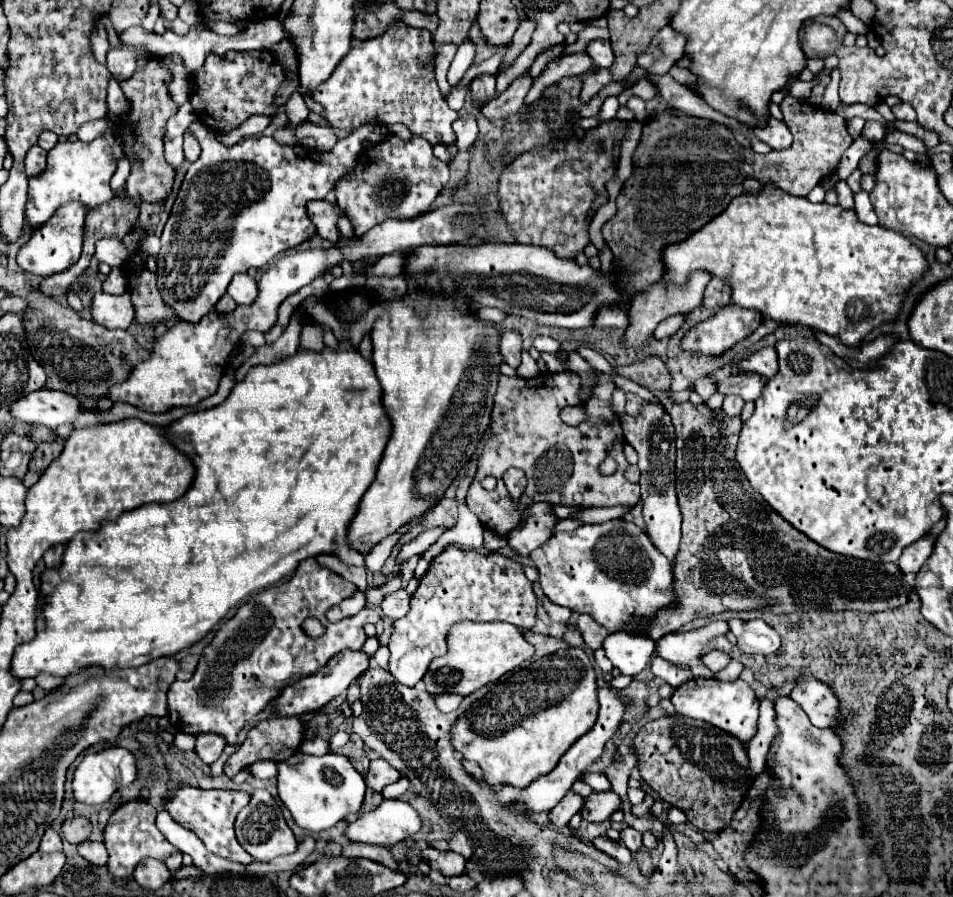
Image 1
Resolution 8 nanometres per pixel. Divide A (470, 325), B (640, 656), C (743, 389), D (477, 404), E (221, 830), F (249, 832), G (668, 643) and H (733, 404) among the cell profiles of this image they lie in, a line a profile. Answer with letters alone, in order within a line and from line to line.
A D
B
C
E
F
G
H

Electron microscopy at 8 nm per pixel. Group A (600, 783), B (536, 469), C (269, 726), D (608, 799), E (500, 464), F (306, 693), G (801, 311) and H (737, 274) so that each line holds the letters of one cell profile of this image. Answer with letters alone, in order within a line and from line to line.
A
B E
C
D
F
G H

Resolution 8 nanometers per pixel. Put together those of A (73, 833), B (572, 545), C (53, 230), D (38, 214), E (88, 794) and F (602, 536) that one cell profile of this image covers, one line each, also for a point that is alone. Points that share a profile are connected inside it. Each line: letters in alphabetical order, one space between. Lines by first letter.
A
B F
C
D
E

